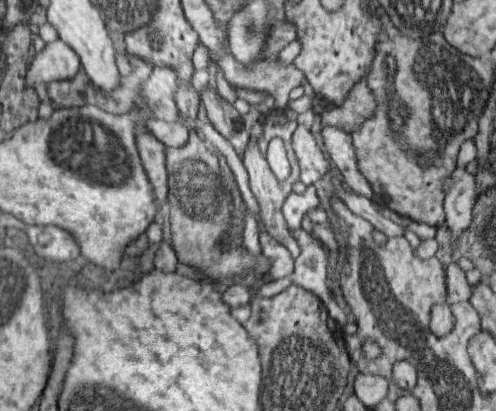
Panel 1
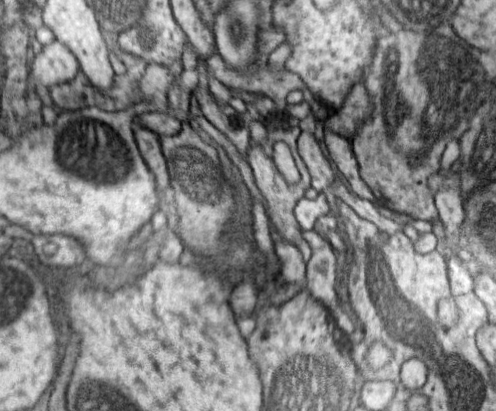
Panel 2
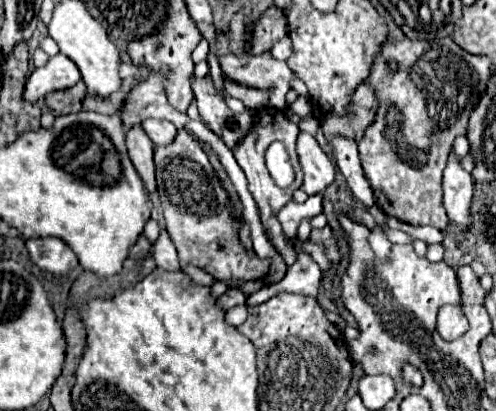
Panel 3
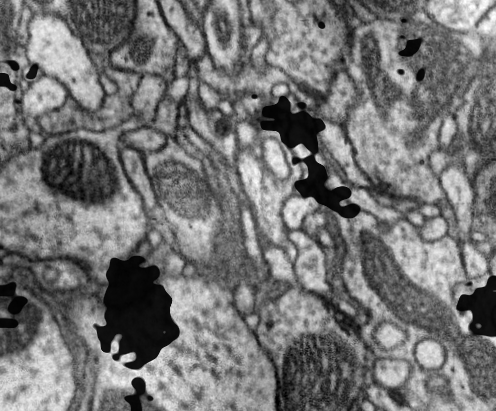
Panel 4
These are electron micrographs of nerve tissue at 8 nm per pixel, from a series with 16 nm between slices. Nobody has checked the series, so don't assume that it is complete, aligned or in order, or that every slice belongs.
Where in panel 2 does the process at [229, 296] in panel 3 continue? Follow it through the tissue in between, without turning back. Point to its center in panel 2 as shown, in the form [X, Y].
[244, 297]

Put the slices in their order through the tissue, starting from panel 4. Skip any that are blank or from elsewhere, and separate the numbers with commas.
4, 2, 1, 3

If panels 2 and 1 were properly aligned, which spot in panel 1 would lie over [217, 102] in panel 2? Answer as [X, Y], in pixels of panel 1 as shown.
[224, 106]

